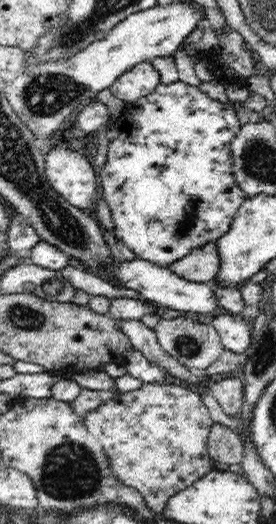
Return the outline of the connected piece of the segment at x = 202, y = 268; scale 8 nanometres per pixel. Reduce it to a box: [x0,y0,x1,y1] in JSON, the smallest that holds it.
[168,242,218,283]

